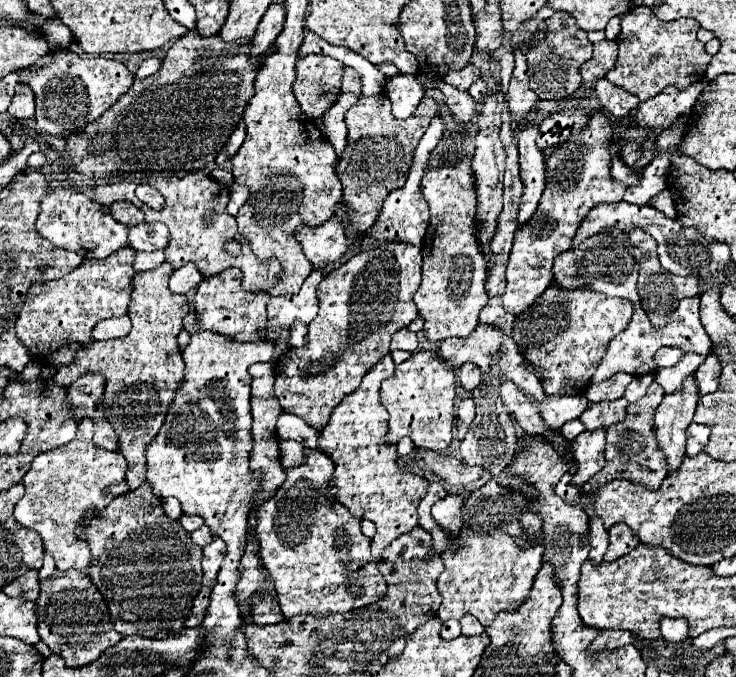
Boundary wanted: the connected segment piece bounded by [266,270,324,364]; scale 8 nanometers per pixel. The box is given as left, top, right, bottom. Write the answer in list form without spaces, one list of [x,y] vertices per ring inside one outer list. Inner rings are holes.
[[[314,270],[302,284],[298,294],[276,296],[268,302],[268,318],[266,318],[266,340],[276,344],[272,364],[276,364],[290,350],[290,326],[300,320],[308,324],[318,314],[318,296],[316,288],[324,272]]]

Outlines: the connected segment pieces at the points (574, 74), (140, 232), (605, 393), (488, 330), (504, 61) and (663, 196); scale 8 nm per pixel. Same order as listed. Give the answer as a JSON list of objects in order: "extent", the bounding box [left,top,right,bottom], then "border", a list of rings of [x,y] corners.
[{"extent":[526,12,592,100],"border":[[[556,12],[546,20],[546,32],[542,32],[542,40],[536,46],[526,48],[528,58],[528,76],[530,88],[546,100],[562,100],[570,98],[574,90],[582,86],[578,68],[592,58],[592,42],[586,38],[584,30],[578,30],[574,20],[566,12]]]},{"extent":[128,224,168,250],"border":[[[138,224],[128,232],[130,246],[134,250],[162,250],[168,244],[168,228],[164,224]]]},{"extent":[586,372,632,402],"border":[[[616,372],[610,380],[602,382],[602,384],[596,384],[596,386],[590,386],[586,390],[586,398],[590,402],[604,402],[604,400],[618,400],[626,386],[632,382],[632,376],[628,372]]]},{"extent":[438,326,502,374],"border":[[[476,326],[468,338],[446,338],[442,340],[438,354],[450,366],[462,366],[464,362],[474,362],[484,374],[490,370],[490,362],[500,352],[502,334],[492,326]]]},{"extent":[500,50,514,90],"border":[[[506,50],[506,52],[500,56],[500,80],[502,80],[502,90],[508,88],[512,70],[514,70],[514,54],[512,54],[510,50]]]},{"extent":[648,190,678,218],"border":[[[662,190],[658,196],[654,196],[654,198],[650,198],[650,202],[648,202],[652,208],[656,208],[656,210],[660,210],[660,212],[664,212],[668,218],[678,218],[676,216],[676,210],[674,210],[674,202],[672,202],[672,196],[670,196],[670,192],[668,190]]]}]

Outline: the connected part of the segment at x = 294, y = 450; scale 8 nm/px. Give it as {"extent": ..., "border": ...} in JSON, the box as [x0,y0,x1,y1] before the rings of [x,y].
{"extent":[280,440,302,468],"border":[[[280,440],[280,460],[282,460],[282,466],[288,468],[288,466],[294,466],[302,460],[302,444],[296,442],[296,440]]]}

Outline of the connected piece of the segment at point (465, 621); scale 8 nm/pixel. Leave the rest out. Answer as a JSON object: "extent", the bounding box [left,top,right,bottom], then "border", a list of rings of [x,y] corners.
{"extent":[460,614,484,636],"border":[[[472,614],[462,616],[460,624],[462,624],[462,634],[464,634],[464,636],[478,636],[478,634],[482,634],[482,632],[484,632],[484,626],[482,626],[482,624],[480,624],[480,620],[478,620],[478,618],[474,618]]]}

